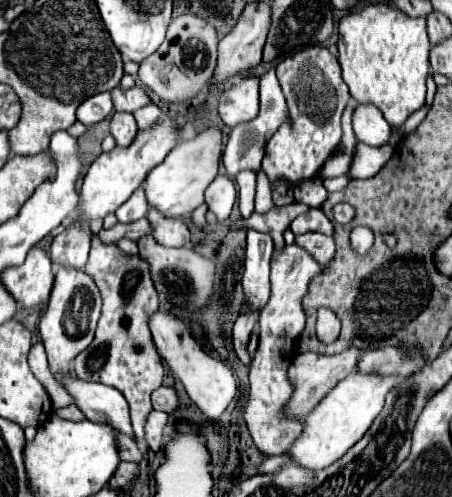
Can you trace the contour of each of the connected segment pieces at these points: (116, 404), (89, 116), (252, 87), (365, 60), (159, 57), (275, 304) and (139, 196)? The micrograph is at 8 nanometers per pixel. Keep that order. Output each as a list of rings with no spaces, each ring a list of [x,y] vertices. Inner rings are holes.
[[[73,372],[63,376],[63,388],[73,396],[75,406],[85,414],[85,418],[95,422],[111,422],[111,426],[119,426],[119,432],[133,436],[127,400],[119,390],[99,382],[81,380]]]
[[[103,92],[103,94],[95,94],[91,98],[87,98],[87,102],[83,102],[77,110],[77,120],[83,122],[85,126],[93,126],[97,122],[101,122],[103,118],[107,118],[111,114],[113,102],[111,102],[111,92]]]
[[[243,78],[223,92],[219,116],[229,128],[257,118],[255,114],[259,114],[259,78]]]
[[[369,4],[359,14],[341,18],[337,48],[351,96],[359,104],[377,106],[393,128],[403,126],[413,112],[425,106],[431,46],[423,18],[407,18],[407,14],[387,4]]]
[[[181,14],[169,24],[167,38],[159,50],[141,62],[139,80],[169,104],[189,102],[207,86],[215,72],[217,44],[217,32],[205,18],[197,14]]]
[[[297,244],[285,246],[283,252],[275,252],[271,260],[271,298],[259,316],[259,348],[249,368],[251,390],[247,408],[243,412],[253,442],[265,456],[285,454],[293,446],[295,438],[299,438],[303,432],[303,420],[283,414],[283,408],[295,390],[287,370],[297,354],[297,338],[305,328],[303,296],[307,294],[311,280],[321,272],[321,264],[315,262],[315,258]]]
[[[141,188],[135,190],[133,196],[131,196],[125,204],[119,206],[119,210],[115,212],[115,216],[117,216],[117,220],[119,220],[121,224],[135,222],[135,220],[147,216],[147,200],[143,198],[143,190],[141,190]]]

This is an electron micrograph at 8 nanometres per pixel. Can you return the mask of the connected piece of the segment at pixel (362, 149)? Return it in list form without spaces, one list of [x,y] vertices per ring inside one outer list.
[[[359,142],[357,150],[355,150],[355,162],[351,164],[351,178],[375,176],[389,162],[391,156],[393,156],[393,146],[371,148],[371,146],[363,146]]]

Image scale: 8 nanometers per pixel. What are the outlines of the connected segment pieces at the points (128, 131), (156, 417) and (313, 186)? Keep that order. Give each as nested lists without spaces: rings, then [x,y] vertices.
[[[115,112],[111,118],[111,136],[115,138],[117,146],[127,148],[129,144],[133,144],[135,136],[137,136],[137,124],[133,114],[123,114],[123,112]]]
[[[153,410],[149,414],[147,426],[145,426],[145,434],[147,434],[147,444],[151,446],[153,452],[163,450],[163,430],[169,424],[169,416],[165,412]]]
[[[319,176],[295,186],[295,202],[307,204],[309,208],[321,208],[325,200],[327,200],[327,190]]]

